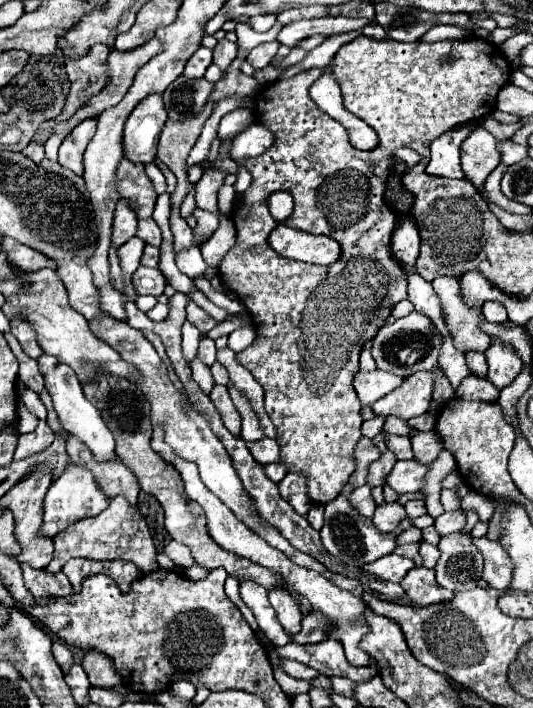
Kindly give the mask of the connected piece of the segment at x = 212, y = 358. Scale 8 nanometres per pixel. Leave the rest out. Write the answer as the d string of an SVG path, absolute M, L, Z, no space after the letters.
M208 336L200 338L200 348L198 348L198 358L206 364L206 366L212 366L216 362L216 346L214 346L214 340L210 340Z

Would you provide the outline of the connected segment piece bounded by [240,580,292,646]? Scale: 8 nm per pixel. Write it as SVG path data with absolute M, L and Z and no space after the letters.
M250 580L242 582L240 584L240 596L246 602L246 606L254 612L254 616L260 624L260 630L270 638L270 642L274 646L284 646L284 644L292 642L290 636L282 630L280 622L276 620L276 612L268 602L268 592L264 586L250 582Z

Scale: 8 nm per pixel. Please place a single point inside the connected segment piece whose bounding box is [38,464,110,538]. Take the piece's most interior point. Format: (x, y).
(75, 495)

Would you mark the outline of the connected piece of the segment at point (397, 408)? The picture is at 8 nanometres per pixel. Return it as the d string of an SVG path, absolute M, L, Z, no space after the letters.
M416 372L416 374L408 376L388 396L376 400L372 404L372 410L376 414L384 414L384 416L392 414L402 420L420 416L428 410L428 406L432 402L432 384L434 384L432 372Z

